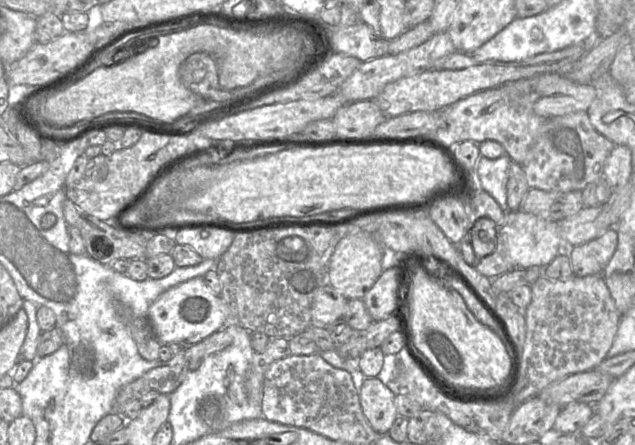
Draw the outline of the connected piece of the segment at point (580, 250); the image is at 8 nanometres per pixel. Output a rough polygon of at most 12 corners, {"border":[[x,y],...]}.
{"border":[[617,232],[574,246],[574,275],[601,275],[614,255]]}

